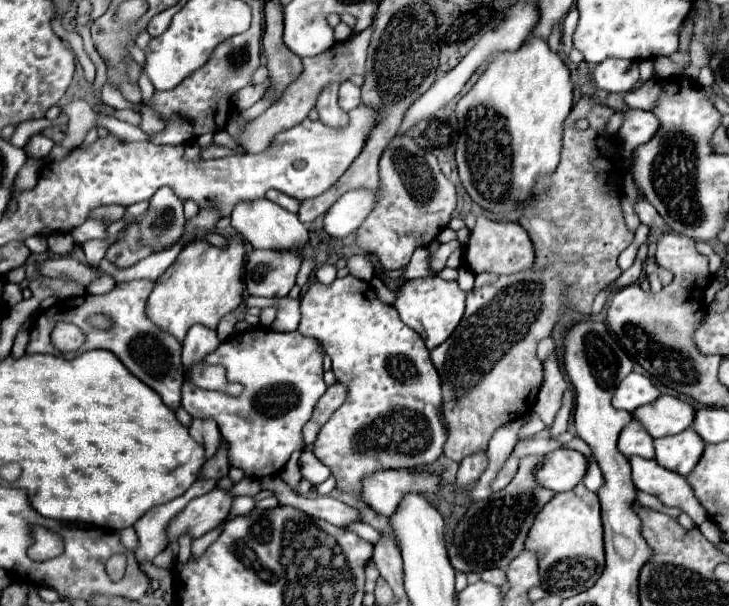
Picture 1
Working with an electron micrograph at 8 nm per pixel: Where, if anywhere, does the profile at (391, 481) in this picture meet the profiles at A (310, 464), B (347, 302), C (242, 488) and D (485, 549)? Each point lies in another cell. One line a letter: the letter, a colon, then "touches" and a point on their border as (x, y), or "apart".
A: apart
B: touches (364, 478)
C: apart
D: apart

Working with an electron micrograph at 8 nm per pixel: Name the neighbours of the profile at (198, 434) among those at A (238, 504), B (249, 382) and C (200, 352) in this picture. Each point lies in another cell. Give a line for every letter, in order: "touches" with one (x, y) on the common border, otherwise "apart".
A: apart
B: touches (216, 425)
C: apart

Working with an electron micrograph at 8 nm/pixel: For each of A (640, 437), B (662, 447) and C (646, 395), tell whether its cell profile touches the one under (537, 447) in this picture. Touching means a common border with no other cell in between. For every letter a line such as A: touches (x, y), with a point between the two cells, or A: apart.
A: apart
B: apart
C: apart

